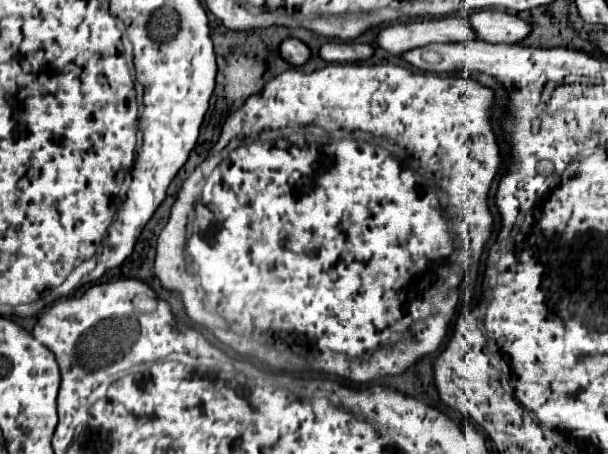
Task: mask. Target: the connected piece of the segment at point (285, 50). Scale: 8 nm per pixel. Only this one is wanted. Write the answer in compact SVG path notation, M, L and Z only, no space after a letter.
M286 39L280 45L280 55L290 65L298 67L298 65L304 65L310 59L310 49L302 41L298 41L298 39Z

